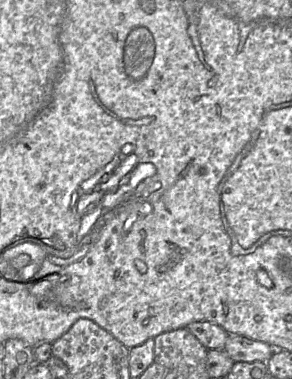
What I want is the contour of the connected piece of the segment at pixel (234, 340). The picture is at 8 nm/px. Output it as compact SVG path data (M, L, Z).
M228 334L224 351L234 362L267 362L275 349L262 341L237 334Z

